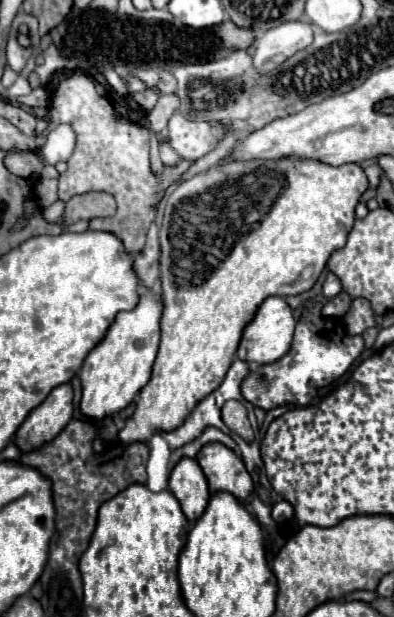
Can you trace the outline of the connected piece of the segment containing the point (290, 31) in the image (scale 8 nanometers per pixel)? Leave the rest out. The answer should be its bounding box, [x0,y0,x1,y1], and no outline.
[252,21,312,75]

